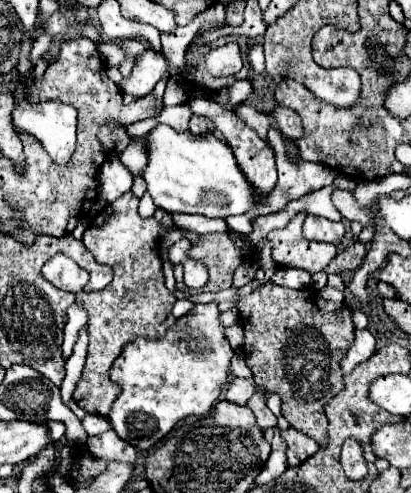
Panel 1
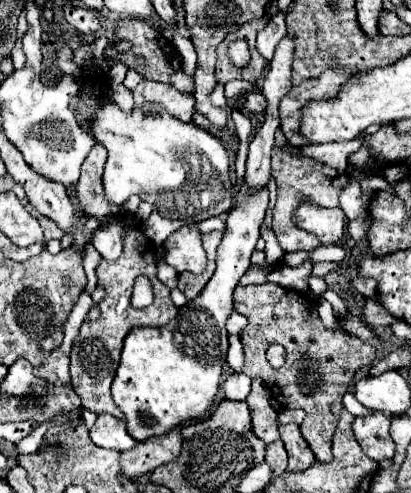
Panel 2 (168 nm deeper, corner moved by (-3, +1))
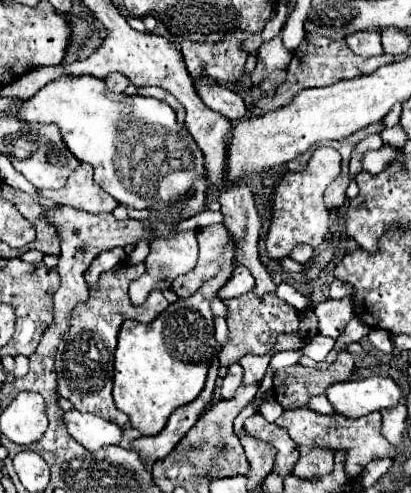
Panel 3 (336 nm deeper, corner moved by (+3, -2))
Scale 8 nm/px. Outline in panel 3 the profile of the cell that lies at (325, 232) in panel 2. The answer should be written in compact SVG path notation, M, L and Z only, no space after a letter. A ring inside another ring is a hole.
M333 147L317 149L309 159L305 171L285 173L273 193L271 207L273 217L269 225L269 235L265 237L265 255L269 259L283 259L291 253L295 245L307 243L311 247L319 247L329 233L329 211L323 205L325 187L339 175L341 155Z

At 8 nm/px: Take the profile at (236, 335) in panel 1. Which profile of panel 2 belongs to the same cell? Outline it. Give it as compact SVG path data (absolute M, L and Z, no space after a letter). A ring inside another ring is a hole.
M233 310L231 316L229 316L229 320L227 320L227 332L229 332L231 336L239 336L245 326L247 326L247 318Z

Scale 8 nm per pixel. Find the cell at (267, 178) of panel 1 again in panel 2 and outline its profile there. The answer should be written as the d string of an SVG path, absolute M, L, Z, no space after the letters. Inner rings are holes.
M243 178L235 206L225 220L225 236L217 248L217 270L203 292L179 308L179 314L167 326L133 328L125 338L121 362L111 384L111 396L115 406L125 414L127 432L137 442L163 436L187 420L201 418L215 400L229 350L225 322L233 312L233 290L251 266L249 258L269 208L269 188L251 190Z

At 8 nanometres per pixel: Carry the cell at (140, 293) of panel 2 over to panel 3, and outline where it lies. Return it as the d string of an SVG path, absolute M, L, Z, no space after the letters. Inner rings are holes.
M181 231L177 239L153 239L149 247L151 251L145 259L147 273L129 287L133 303L143 303L151 289L169 289L175 277L189 273L197 263L195 231Z

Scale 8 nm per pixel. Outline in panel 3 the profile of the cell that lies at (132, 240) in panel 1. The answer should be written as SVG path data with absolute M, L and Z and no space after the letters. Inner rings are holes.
M117 265L115 271L101 273L95 287L89 289L89 299L75 305L71 311L71 327L57 349L55 369L57 369L57 393L71 401L71 405L81 413L95 413L103 419L125 427L129 425L129 417L115 407L111 395L113 383L113 355L117 345L117 333L125 319L135 319L139 323L153 321L161 311L167 309L169 301L163 297L159 289L153 289L143 305L133 305L129 299L129 283L143 275L145 267L137 265Z

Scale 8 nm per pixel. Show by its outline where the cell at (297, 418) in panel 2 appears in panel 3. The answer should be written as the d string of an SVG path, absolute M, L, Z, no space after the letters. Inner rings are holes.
M305 407L283 411L283 415L275 421L279 427L285 427L287 433L299 447L329 447L333 451L345 451L345 473L349 477L357 477L363 467L371 459L381 459L393 455L393 445L381 435L381 415L369 413L361 419L345 419L341 415L319 415Z

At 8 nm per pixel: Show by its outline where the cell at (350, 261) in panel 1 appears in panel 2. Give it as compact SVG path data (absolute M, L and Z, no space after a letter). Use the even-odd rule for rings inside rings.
M319 262L319 264L313 264L313 276L325 278L329 272L333 272L337 268L339 268L337 262Z

